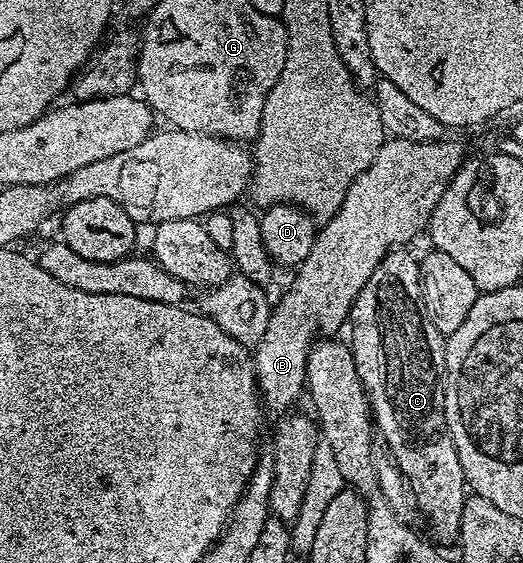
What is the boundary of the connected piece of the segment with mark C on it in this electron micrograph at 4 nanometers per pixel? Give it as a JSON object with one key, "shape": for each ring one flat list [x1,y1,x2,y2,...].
{"shape":[[394,248,385,254,381,263,375,268,375,272,371,272,371,276,359,292,358,298,354,300,347,322,348,325,353,325,353,340,351,339,353,360,358,380,361,382,363,390,367,392,368,406,372,421,375,423,376,433,378,435,381,433,382,440,389,445,390,451,388,450,388,453,391,455,393,463,401,469,401,475,405,477,405,484,408,486,412,501,415,503,415,510,417,506,418,512,425,517,430,532,441,542,456,543,461,537,461,513,467,497,467,483,463,468,459,464,459,456,453,438,449,434,449,425,445,422,445,383,443,379,445,377,446,339,435,328,435,324,431,324,425,311,425,301,421,295,421,263,418,255,413,255,409,248]]}

